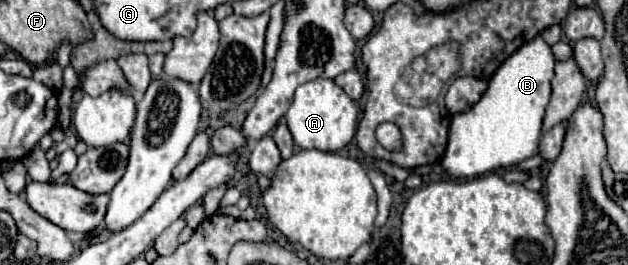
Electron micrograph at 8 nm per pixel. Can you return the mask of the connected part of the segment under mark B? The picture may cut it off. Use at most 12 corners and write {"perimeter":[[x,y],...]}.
{"perimeter":[[541,34],[453,116],[441,166],[535,156],[555,58]]}

